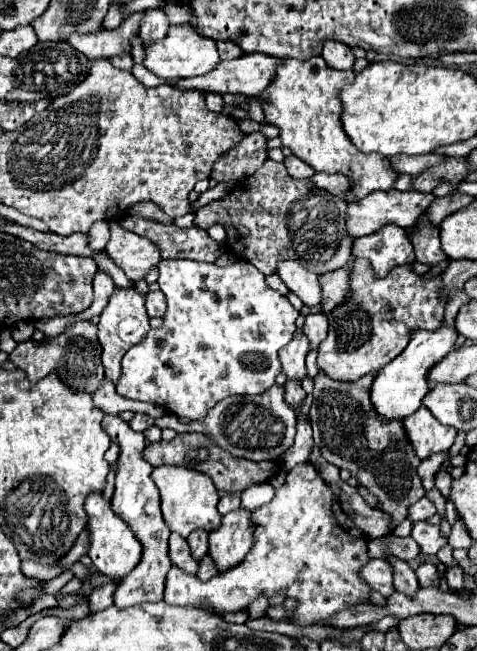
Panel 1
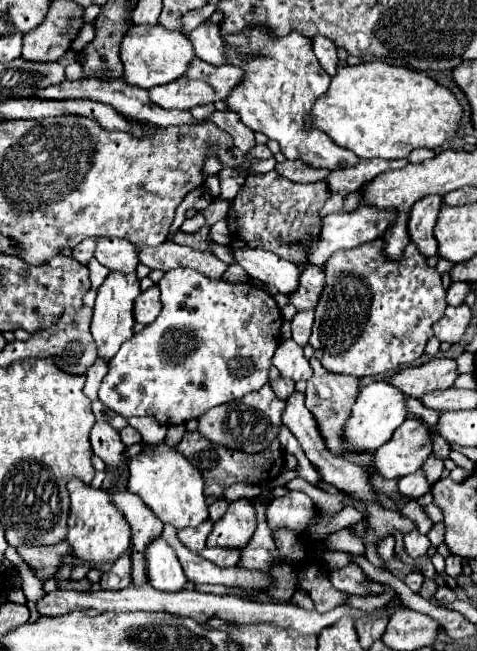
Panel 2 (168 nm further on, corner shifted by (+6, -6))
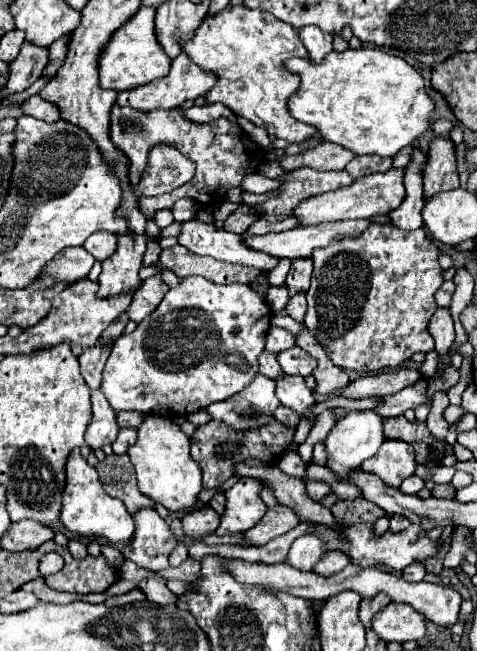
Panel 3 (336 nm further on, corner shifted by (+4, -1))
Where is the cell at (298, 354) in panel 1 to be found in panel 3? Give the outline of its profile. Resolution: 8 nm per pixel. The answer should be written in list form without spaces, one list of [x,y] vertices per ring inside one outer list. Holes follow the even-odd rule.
[[[291,347],[287,351],[281,351],[277,355],[277,361],[287,375],[301,375],[301,377],[311,375],[311,371],[317,365],[317,361],[307,351],[301,351],[301,347]]]

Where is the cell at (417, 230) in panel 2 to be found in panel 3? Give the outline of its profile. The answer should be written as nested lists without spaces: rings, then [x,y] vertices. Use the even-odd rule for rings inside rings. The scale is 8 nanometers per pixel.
[[[437,137],[431,141],[429,161],[423,175],[423,195],[429,197],[457,187],[459,187],[459,177],[455,165],[455,145],[451,139]]]

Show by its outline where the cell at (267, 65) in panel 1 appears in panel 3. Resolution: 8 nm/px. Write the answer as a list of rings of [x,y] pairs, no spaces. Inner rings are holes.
[[[181,53],[177,59],[173,59],[171,71],[167,77],[151,81],[147,85],[141,85],[137,89],[131,91],[121,91],[117,93],[117,105],[127,105],[139,111],[153,111],[153,109],[177,109],[183,101],[187,99],[197,99],[201,95],[205,95],[207,91],[213,89],[213,85],[217,83],[217,77],[211,75],[211,71],[205,71],[201,67],[197,67],[189,55]]]

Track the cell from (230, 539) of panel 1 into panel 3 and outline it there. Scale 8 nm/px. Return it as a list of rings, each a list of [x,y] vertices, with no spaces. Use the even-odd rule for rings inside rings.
[[[243,477],[235,483],[227,495],[227,509],[221,515],[221,525],[217,527],[217,535],[235,535],[243,533],[249,527],[255,527],[265,515],[267,507],[259,497],[259,481],[253,477]]]

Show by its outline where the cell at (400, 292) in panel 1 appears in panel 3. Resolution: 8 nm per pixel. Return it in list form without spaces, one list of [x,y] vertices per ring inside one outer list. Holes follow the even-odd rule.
[[[373,223],[369,231],[355,239],[343,239],[329,247],[313,251],[313,279],[307,291],[309,311],[305,315],[305,327],[327,351],[329,359],[345,371],[379,371],[385,367],[397,367],[411,359],[417,351],[431,351],[433,337],[427,331],[429,319],[437,311],[435,291],[443,283],[443,271],[439,267],[439,247],[427,237],[423,229],[401,231],[395,225]]]

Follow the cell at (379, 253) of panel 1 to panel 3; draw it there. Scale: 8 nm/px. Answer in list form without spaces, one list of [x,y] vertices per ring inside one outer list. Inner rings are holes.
[[[417,149],[413,153],[413,161],[409,163],[409,167],[405,169],[405,189],[407,189],[407,197],[401,203],[401,207],[393,209],[389,213],[389,219],[395,227],[403,229],[403,231],[411,231],[411,229],[419,229],[423,227],[423,217],[421,217],[421,209],[423,209],[423,179],[421,179],[421,163],[425,163],[427,157]]]

